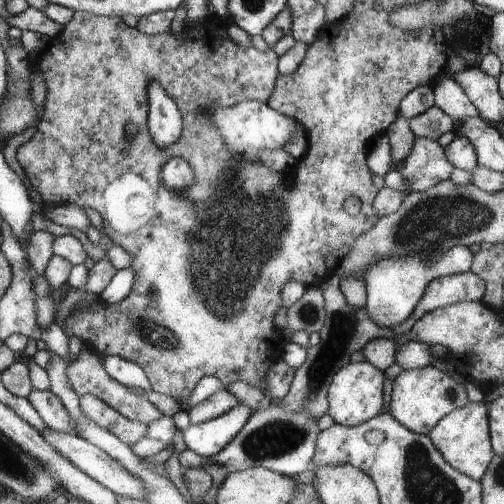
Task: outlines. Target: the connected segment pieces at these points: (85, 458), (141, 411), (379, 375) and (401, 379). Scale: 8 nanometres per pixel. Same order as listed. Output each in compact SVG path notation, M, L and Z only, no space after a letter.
M47 429L43 436L52 444L63 456L72 460L76 466L84 470L89 476L104 484L107 488L114 490L118 495L125 495L134 499L144 499L143 485L137 479L134 479L122 464L119 464L108 452L93 444L90 440L85 440L79 435L72 435L61 431Z
M84 343L84 348L77 358L73 361L69 374L72 378L73 386L80 395L94 394L108 402L110 406L116 408L123 416L129 420L139 421L140 423L148 425L148 423L161 417L162 414L156 409L154 404L151 404L146 398L137 396L130 392L129 387L125 386L122 382L114 379L105 366L106 358L92 346L92 344Z
M350 362L346 364L335 376L332 378L330 384L327 400L328 411L335 423L354 427L380 414L382 406L384 406L384 380L386 374L383 370L375 368L370 362Z
M431 365L414 369L404 369L396 376L388 412L406 429L420 435L430 435L434 428L450 412L466 405L466 390L450 377L448 372L440 371Z

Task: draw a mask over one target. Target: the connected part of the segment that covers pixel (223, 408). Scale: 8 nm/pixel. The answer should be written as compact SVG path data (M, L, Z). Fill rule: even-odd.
M218 390L218 392L214 392L212 396L206 398L203 402L190 407L186 410L186 414L189 417L189 422L192 425L196 425L225 414L240 402L228 390Z

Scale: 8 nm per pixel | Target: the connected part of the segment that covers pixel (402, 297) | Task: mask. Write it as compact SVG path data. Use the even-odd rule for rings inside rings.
M460 245L445 251L438 256L437 247L429 246L426 257L409 255L402 259L383 259L374 265L368 265L369 270L358 279L364 279L367 287L365 312L373 324L390 330L410 318L422 299L426 287L432 280L451 273L471 271L475 255L470 248Z

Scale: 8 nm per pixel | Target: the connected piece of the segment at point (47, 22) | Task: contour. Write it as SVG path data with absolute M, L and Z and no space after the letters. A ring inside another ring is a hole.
M32 6L26 12L13 15L6 20L12 27L22 31L38 32L40 35L50 36L53 40L58 39L65 29L64 25L50 19L44 11L38 11Z

